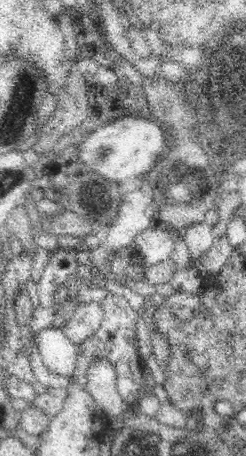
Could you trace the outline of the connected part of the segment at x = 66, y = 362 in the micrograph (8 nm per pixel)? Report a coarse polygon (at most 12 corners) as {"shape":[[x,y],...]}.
{"shape":[[48,328],[37,336],[46,367],[72,375],[77,345],[62,330]]}

